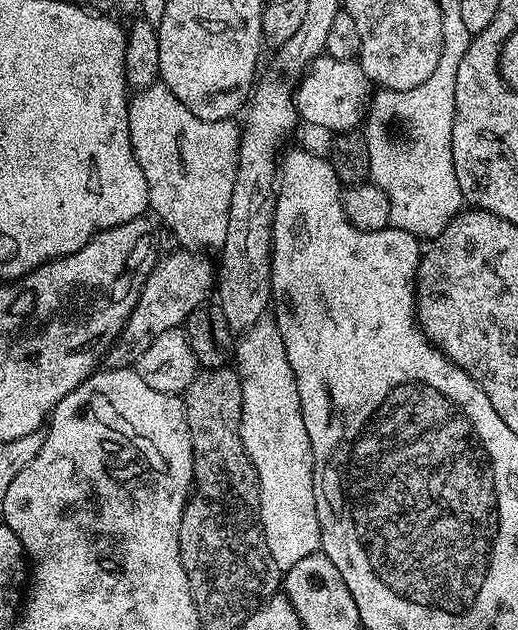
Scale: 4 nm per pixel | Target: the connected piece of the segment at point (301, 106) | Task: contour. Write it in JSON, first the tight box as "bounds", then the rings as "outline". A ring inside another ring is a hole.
{"bounds":[295,56,373,132],"outline":[[[320,56],[311,63],[309,69],[298,79],[295,86],[295,107],[299,109],[299,117],[311,126],[320,126],[330,132],[346,132],[354,130],[364,121],[363,113],[367,105],[372,105],[373,84],[369,76],[365,76],[358,61],[346,62]]]}

